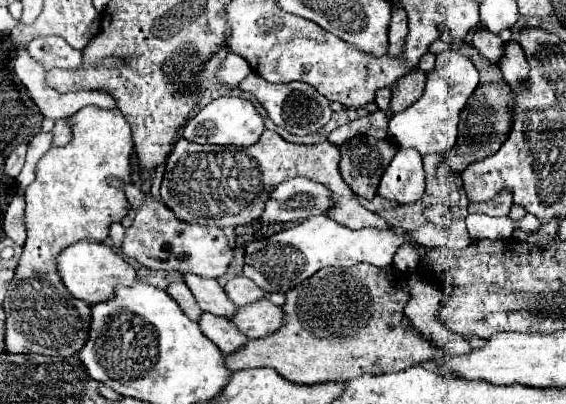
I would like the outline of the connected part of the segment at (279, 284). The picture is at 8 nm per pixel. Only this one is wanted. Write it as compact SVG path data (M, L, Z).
M318 215L308 217L306 221L296 223L288 229L282 229L268 239L246 243L242 275L250 277L266 293L272 291L286 293L296 283L302 283L322 267L350 267L360 261L376 267L390 267L392 257L402 243L410 243L408 235L396 235L392 229L352 231L344 225L338 225L334 219L326 215Z

